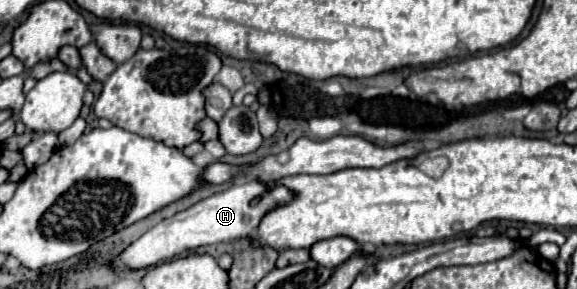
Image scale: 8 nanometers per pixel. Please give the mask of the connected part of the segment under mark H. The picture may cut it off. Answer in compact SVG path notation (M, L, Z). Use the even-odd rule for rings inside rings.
M259 179L239 181L239 183L195 203L193 207L189 207L189 209L169 217L169 219L163 219L159 225L155 225L151 231L147 231L141 239L137 239L137 243L129 245L113 261L113 265L117 269L151 267L151 265L157 265L161 261L169 261L169 259L185 253L185 251L193 251L201 245L211 245L211 243L219 243L219 241L229 241L229 239L253 235L255 229L259 227L261 219L269 211L291 203L295 197L297 197L297 193L285 185L271 187L269 183L261 183ZM257 197L259 197L257 205L251 205L251 201Z

